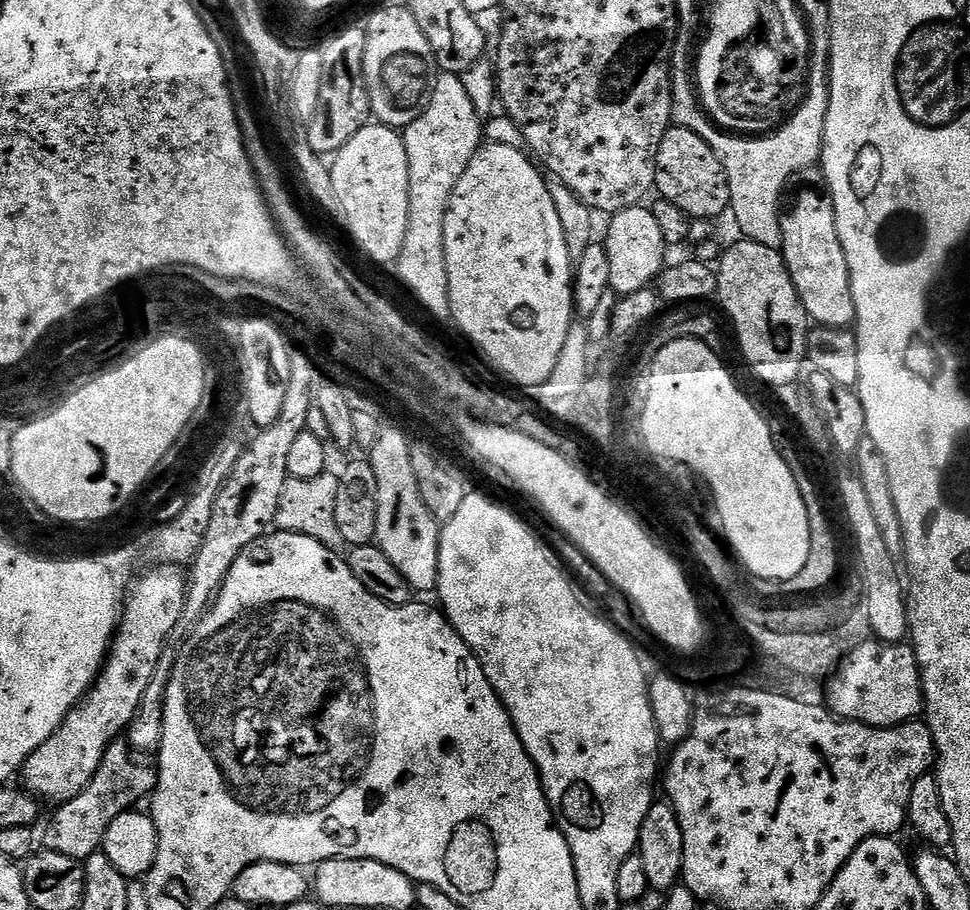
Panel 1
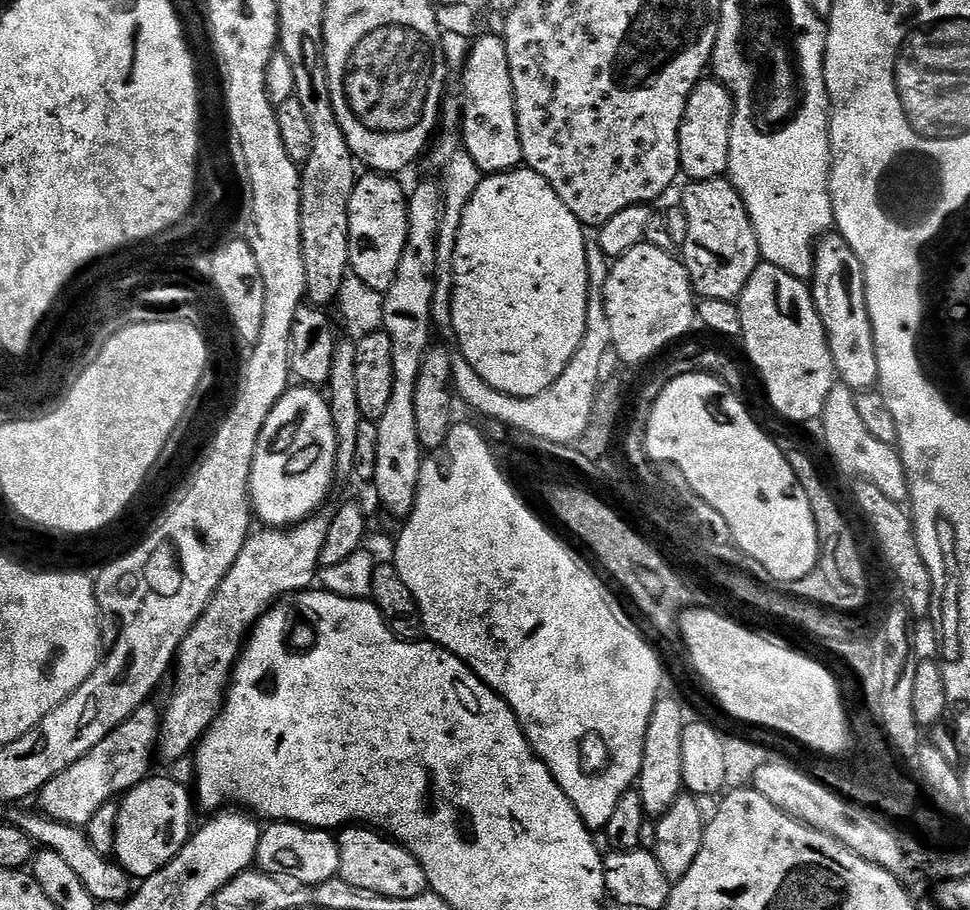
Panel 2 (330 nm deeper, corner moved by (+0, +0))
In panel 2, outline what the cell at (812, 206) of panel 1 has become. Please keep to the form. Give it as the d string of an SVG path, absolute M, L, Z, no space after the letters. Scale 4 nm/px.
M835 230L821 236L816 242L810 287L818 318L822 318L822 326L826 330L830 358L834 362L839 383L850 386L856 392L875 389L879 385L880 375L872 321L868 319L864 271L858 262L858 254L850 250L844 237Z

